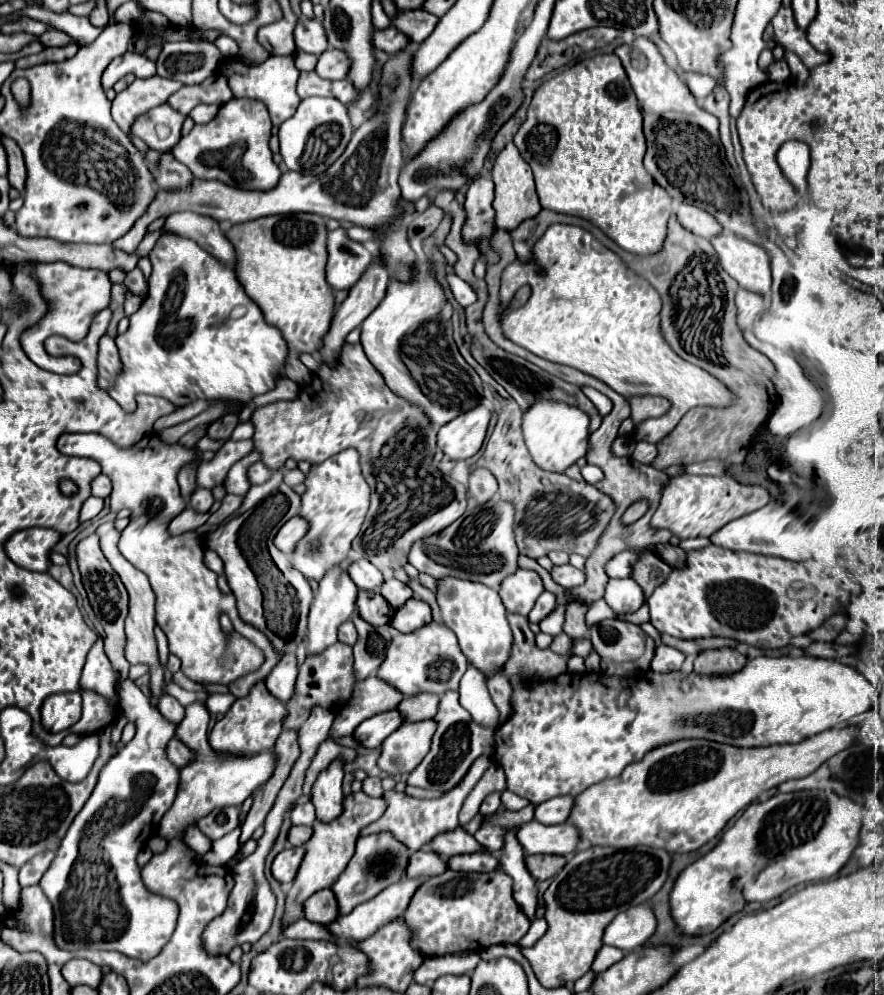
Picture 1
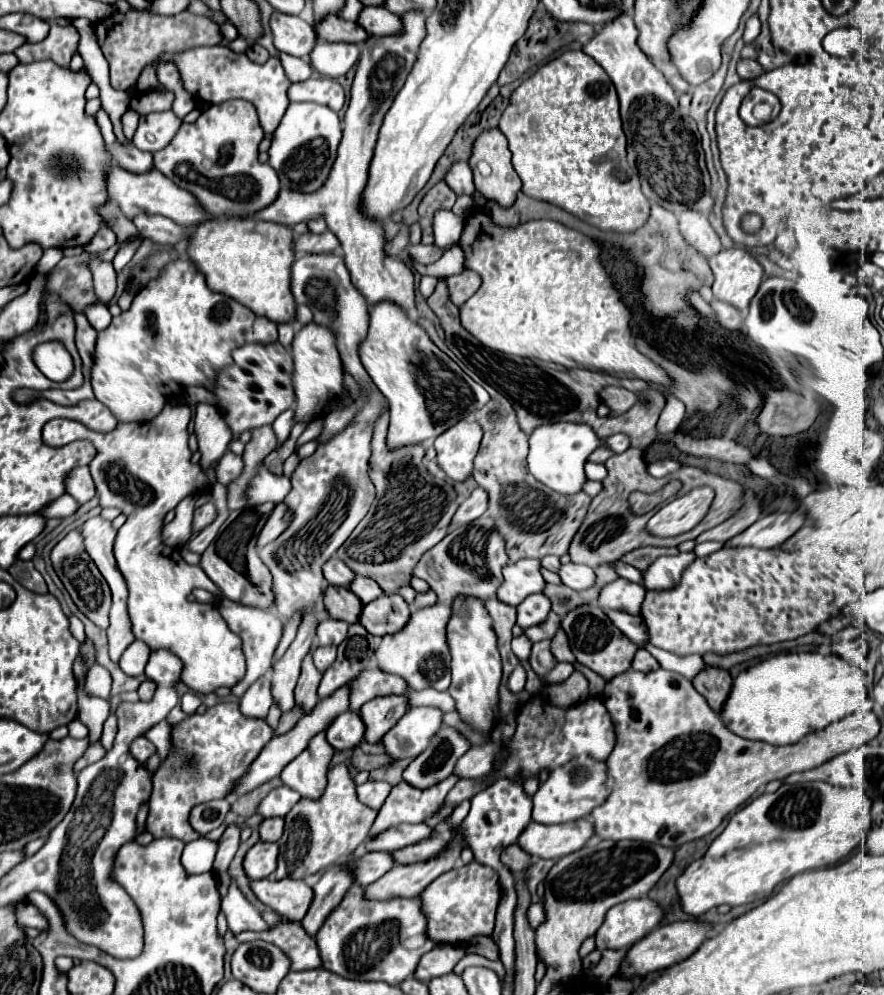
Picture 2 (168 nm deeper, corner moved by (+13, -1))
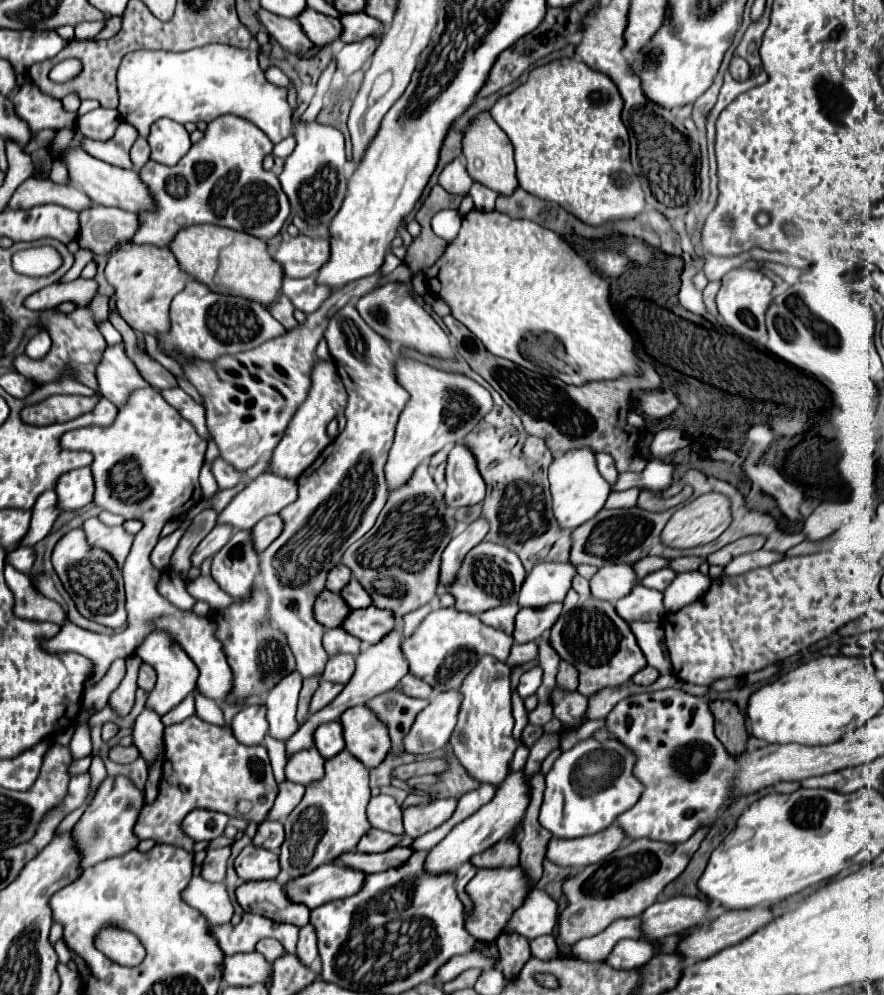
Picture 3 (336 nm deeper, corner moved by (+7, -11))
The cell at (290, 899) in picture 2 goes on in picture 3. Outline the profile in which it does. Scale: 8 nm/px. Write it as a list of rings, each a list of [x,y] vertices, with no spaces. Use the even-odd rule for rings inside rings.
[[[274,879],[242,883],[240,887],[236,887],[236,901],[244,909],[244,913],[266,915],[272,921],[292,923],[296,927],[304,927],[310,919],[308,907],[288,901],[282,885]]]

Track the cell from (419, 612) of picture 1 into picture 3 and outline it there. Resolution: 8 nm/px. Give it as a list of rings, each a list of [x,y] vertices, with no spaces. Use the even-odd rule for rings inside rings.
[[[376,607],[352,609],[348,613],[348,619],[344,619],[342,629],[372,645],[394,629],[394,617],[390,611],[382,611]]]

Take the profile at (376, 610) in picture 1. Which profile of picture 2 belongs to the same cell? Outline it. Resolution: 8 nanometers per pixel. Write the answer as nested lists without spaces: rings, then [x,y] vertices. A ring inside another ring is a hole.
[[[326,587],[324,605],[332,619],[340,619],[346,623],[358,623],[358,613],[362,613],[362,601],[344,587]]]

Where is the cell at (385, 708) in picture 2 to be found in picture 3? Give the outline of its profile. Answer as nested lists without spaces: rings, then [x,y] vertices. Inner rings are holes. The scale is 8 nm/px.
[[[350,707],[340,715],[344,727],[344,745],[366,767],[378,767],[390,749],[388,729],[366,707]]]

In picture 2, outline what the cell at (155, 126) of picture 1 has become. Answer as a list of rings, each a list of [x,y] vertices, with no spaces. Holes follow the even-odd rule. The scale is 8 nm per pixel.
[[[172,111],[142,115],[132,143],[142,151],[156,153],[172,141],[180,125],[182,121]]]

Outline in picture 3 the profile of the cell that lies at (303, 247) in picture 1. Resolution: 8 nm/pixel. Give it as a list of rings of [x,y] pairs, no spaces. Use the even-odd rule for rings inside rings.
[[[192,225],[178,231],[168,243],[168,249],[176,255],[180,269],[216,293],[246,297],[262,305],[270,305],[280,293],[284,279],[280,265],[270,257],[268,245],[248,233],[218,225]]]

